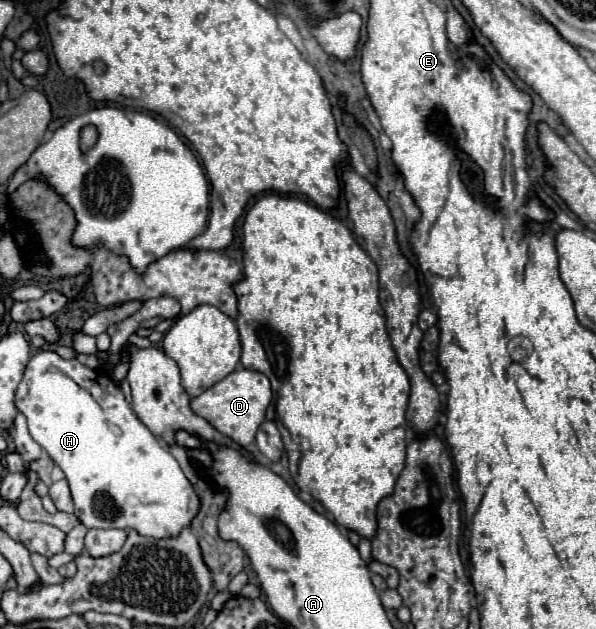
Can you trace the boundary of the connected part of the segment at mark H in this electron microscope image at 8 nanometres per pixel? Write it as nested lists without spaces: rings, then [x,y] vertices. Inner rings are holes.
[[[38,350],[16,390],[16,408],[26,416],[30,436],[62,468],[70,484],[76,516],[86,528],[132,528],[142,536],[170,538],[190,526],[200,500],[174,456],[138,420],[122,390],[104,370],[82,366],[76,358],[62,360],[54,352]]]

